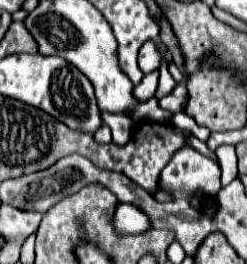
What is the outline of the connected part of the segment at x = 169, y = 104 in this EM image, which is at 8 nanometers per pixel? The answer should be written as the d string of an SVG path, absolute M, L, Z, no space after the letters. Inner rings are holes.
M177 85L171 95L159 99L159 107L163 111L169 111L169 113L183 111L185 109L185 103L187 103L187 89L185 89L185 85Z

